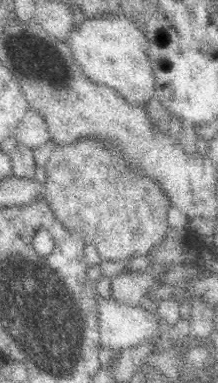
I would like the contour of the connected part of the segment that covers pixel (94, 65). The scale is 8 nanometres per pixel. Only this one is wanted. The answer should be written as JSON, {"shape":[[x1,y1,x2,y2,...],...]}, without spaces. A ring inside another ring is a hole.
{"shape":[[124,16,86,18,74,26,67,40,71,55,88,80,104,84,133,106,148,104,153,95,154,74,147,56,147,42,139,24]]}

